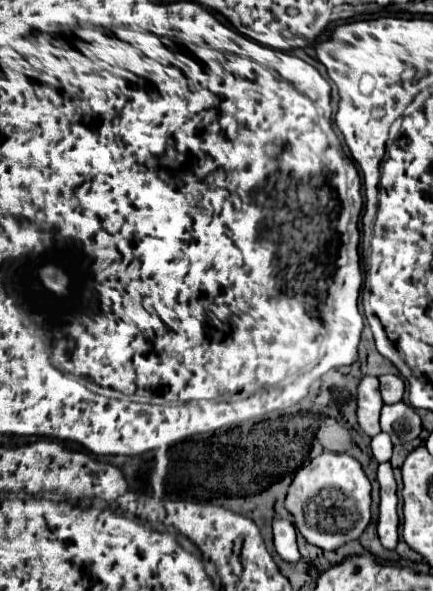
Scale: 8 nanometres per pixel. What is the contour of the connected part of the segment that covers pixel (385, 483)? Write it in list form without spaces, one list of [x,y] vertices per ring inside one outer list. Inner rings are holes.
[[[389,462],[379,464],[377,480],[381,484],[381,504],[379,504],[379,524],[377,524],[377,534],[387,550],[395,550],[399,534],[399,518],[397,518],[397,484],[393,478],[393,468]]]

